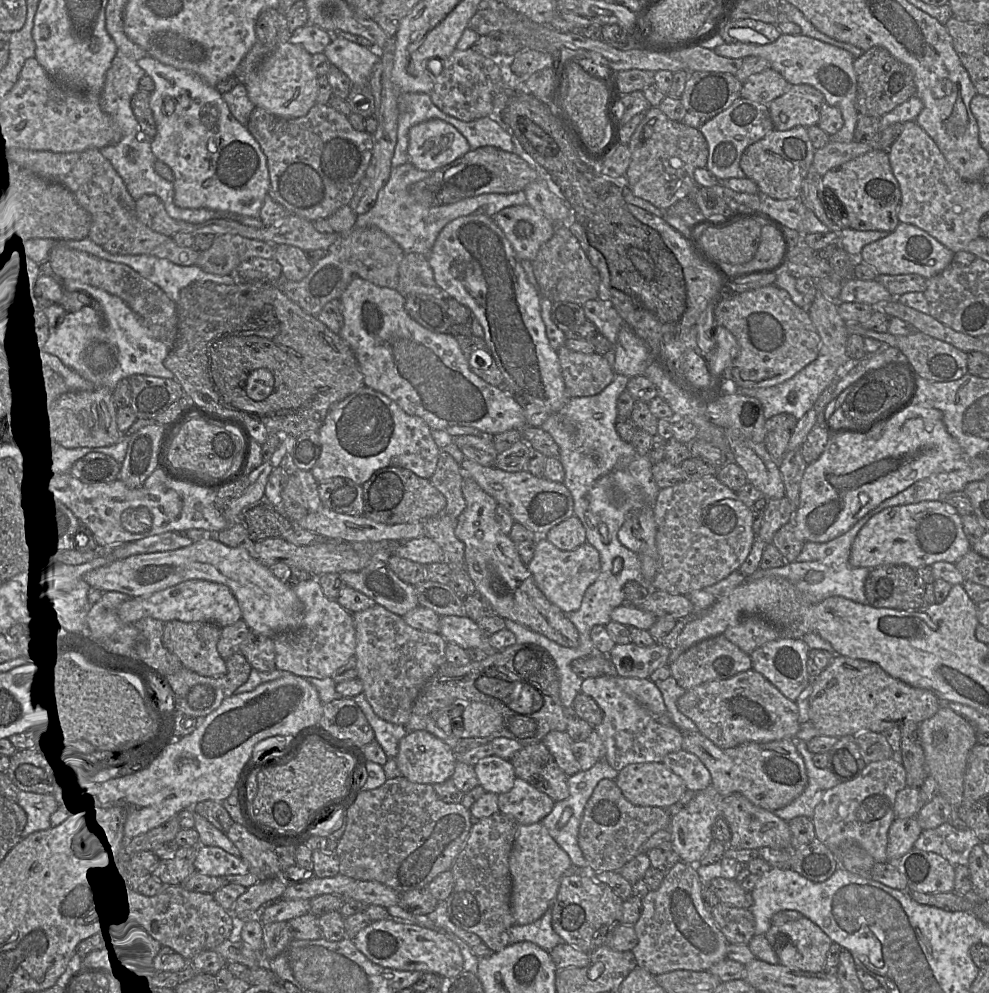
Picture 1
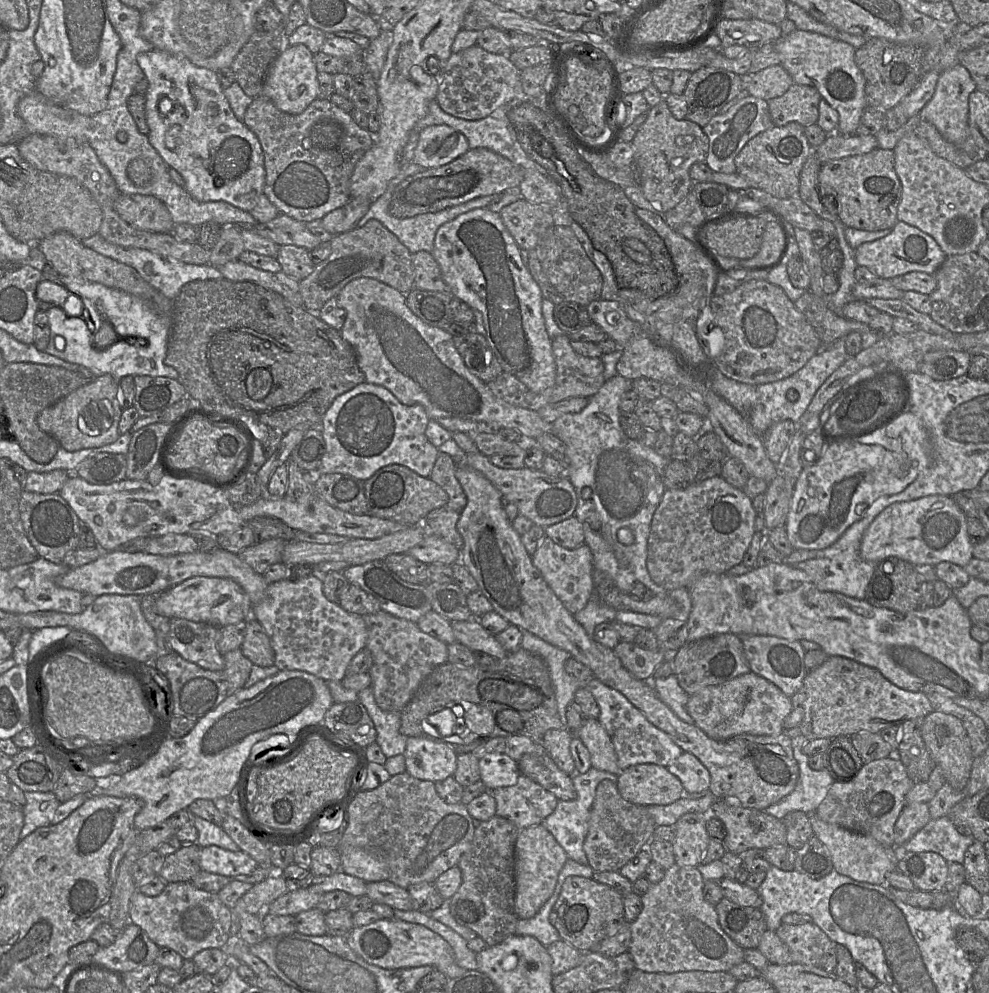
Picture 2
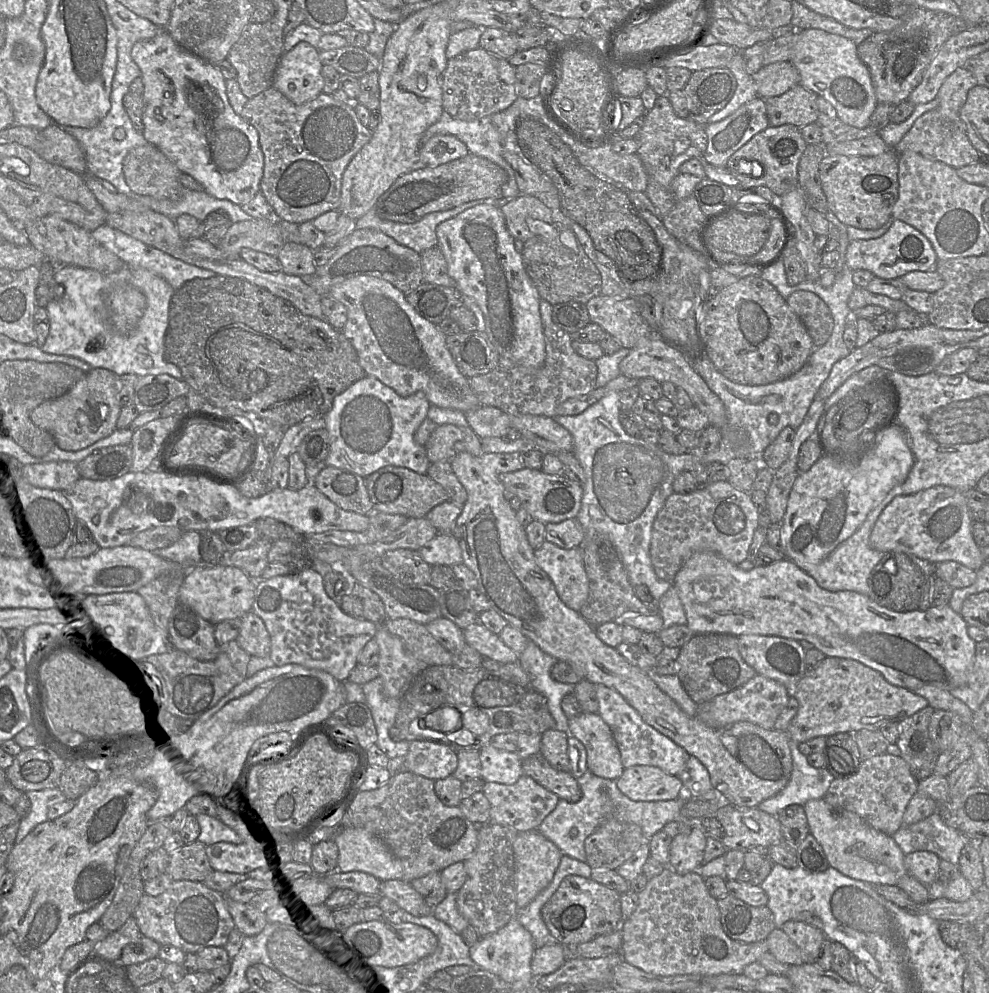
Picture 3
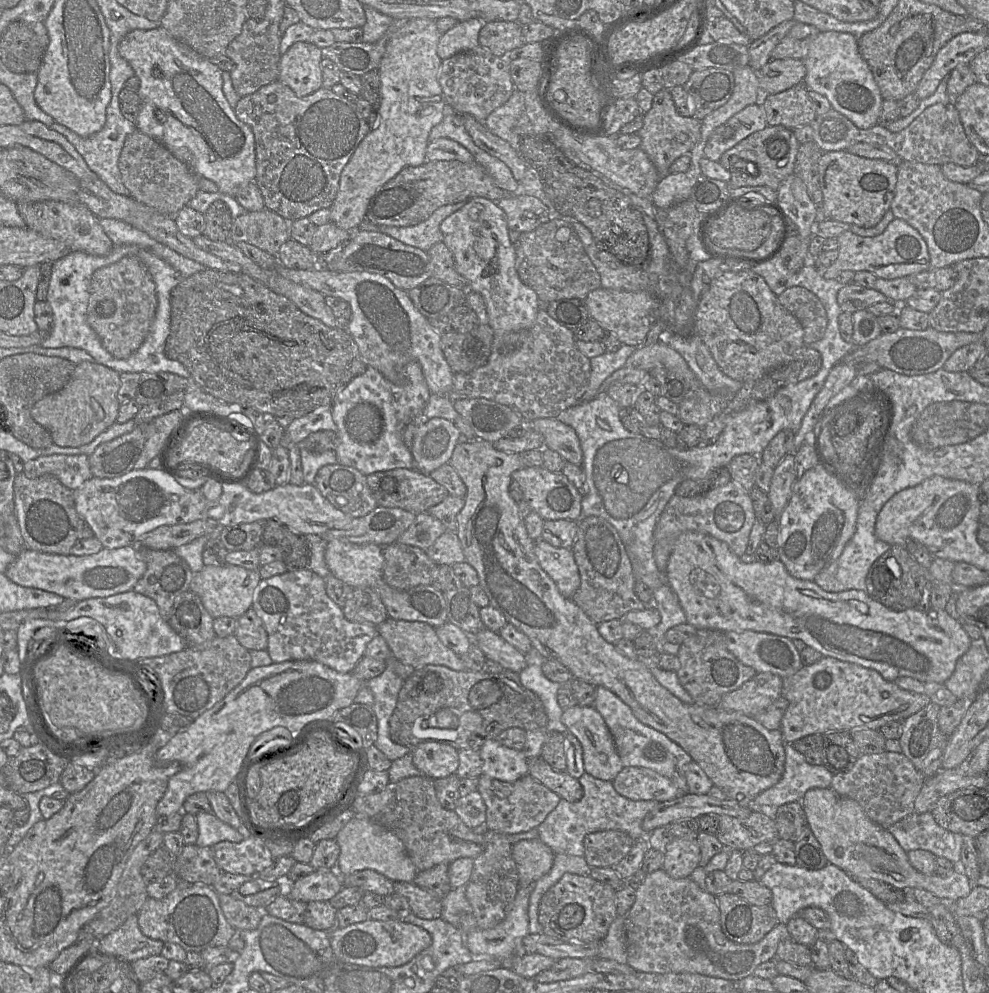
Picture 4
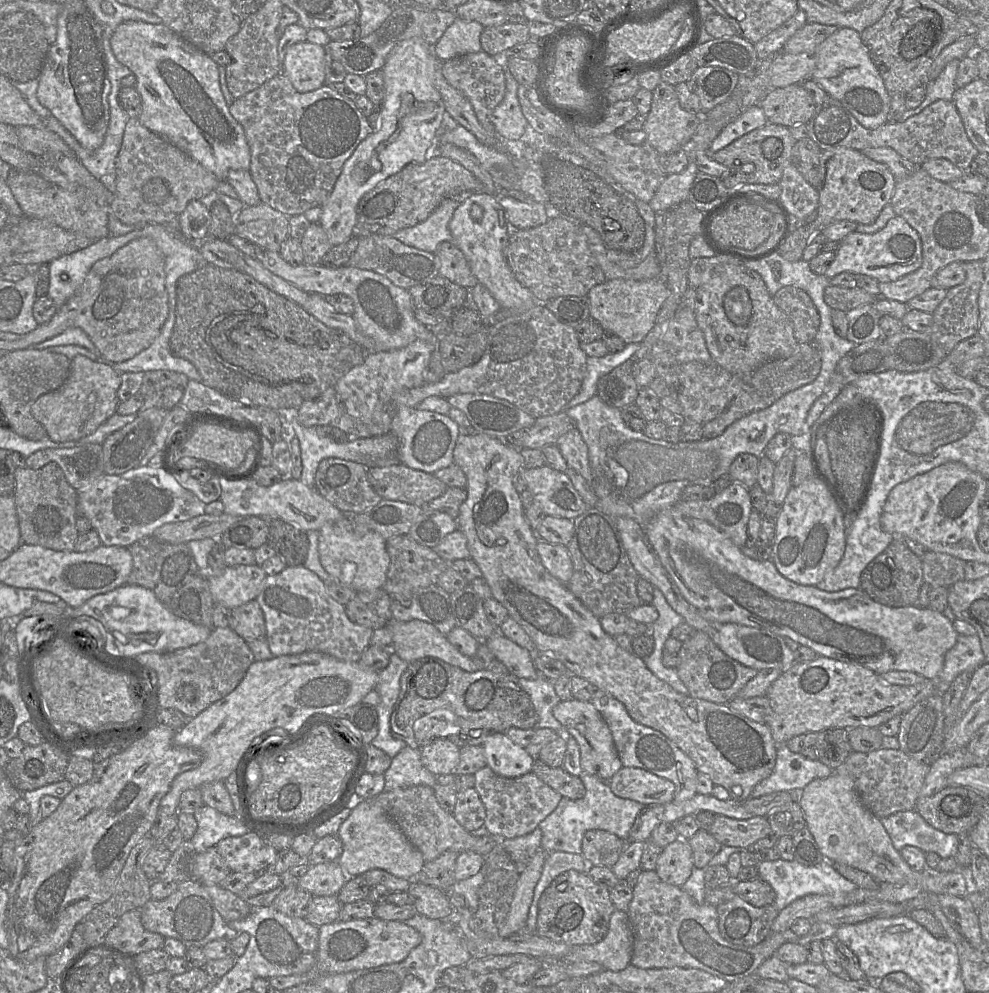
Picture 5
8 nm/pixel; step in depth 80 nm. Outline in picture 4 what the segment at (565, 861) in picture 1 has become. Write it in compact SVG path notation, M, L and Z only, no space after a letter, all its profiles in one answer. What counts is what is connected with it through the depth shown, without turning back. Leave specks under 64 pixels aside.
M539 838L521 840L512 846L520 886L532 887L547 874L553 865L555 853Z

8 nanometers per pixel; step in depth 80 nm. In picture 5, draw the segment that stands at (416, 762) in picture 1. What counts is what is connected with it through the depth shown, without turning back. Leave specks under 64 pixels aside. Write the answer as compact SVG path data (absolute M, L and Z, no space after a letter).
M437 739L421 749L421 761L435 776L451 774L460 762L460 747L449 739Z

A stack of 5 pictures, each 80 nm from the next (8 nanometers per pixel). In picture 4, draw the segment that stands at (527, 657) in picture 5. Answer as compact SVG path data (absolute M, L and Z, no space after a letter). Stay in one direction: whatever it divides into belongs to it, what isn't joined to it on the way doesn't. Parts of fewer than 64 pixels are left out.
M483 628L472 638L486 659L499 663L505 670L520 673L526 667L525 654L504 640L498 632Z

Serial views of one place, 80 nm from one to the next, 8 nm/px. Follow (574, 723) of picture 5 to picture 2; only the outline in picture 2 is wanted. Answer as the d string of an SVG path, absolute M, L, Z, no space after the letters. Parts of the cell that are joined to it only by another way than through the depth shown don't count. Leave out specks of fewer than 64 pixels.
M587 718L577 736L587 747L591 766L598 770L618 774L617 755L612 740L598 719Z

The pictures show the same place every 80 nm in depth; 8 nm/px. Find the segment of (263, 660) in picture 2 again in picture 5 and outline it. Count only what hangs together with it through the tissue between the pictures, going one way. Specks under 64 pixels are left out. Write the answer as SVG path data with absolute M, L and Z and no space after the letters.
M257 600L232 609L229 627L247 643L266 637L265 619Z

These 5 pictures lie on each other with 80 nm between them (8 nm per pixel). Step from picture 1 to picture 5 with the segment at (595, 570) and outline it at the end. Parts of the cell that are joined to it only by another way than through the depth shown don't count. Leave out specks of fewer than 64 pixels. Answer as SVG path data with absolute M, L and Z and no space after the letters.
M538 539L537 552L546 570L566 585L573 574L573 564L567 547Z

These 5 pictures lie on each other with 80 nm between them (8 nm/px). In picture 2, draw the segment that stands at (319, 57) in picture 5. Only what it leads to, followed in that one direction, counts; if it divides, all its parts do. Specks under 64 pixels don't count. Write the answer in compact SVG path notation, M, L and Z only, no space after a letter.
M302 43L286 46L272 62L260 95L269 98L285 113L302 113L319 97L318 71L313 57L314 54Z

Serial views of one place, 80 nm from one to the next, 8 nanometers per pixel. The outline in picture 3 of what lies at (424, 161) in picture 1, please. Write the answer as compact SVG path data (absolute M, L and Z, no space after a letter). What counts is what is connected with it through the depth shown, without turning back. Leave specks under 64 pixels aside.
M434 135L421 145L419 162L424 167L436 167L466 156L469 150L452 135Z

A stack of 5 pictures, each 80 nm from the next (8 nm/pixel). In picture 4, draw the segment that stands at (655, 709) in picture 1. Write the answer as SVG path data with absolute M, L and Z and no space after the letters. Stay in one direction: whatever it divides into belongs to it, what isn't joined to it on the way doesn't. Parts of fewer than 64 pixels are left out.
M603 686L595 687L596 698L593 706L606 722L624 767L638 766L654 770L669 778L677 786L680 793L686 793L685 767L693 760L692 757L664 733L640 722L631 708L612 691Z

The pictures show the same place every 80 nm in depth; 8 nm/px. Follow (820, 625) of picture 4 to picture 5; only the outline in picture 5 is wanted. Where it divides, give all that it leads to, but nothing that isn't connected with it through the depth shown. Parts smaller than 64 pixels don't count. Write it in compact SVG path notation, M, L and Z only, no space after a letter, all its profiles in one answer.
M673 506L658 512L644 531L683 597L707 620L765 629L807 646L819 656L858 664L878 675L908 671L928 679L936 678L943 668L946 653L957 642L959 634L953 622L941 612L918 605L886 606L871 599L860 588L827 592L817 586L797 584L781 575L772 560L748 558L725 533L705 520L681 516Z

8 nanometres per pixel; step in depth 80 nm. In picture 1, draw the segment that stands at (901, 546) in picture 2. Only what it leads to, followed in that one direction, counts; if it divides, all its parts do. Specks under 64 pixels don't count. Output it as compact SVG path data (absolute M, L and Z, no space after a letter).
M943 500L922 501L885 508L870 518L852 543L849 563L853 567L869 569L888 564L902 564L918 569L940 561L955 563L971 550L971 547L972 545L963 530L961 516L953 507Z

